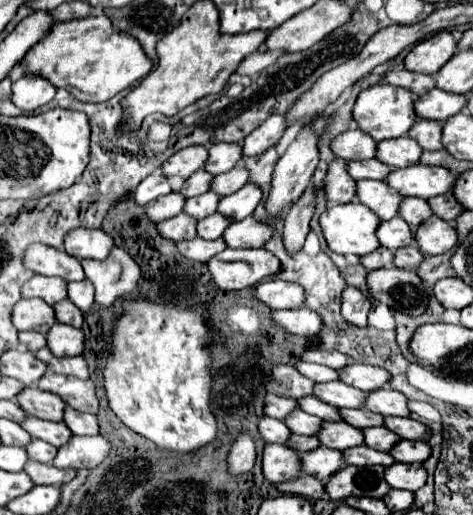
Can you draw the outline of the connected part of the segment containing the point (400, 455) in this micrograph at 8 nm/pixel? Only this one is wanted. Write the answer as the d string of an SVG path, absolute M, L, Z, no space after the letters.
M404 439L398 445L394 445L390 455L398 463L418 463L418 465L422 465L432 455L432 449L426 441L406 441Z

